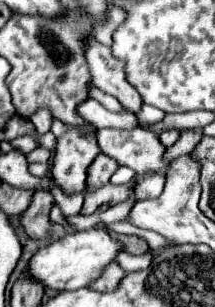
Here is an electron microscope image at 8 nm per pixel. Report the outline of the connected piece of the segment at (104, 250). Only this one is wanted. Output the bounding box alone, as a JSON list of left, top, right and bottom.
[27,229,123,291]

